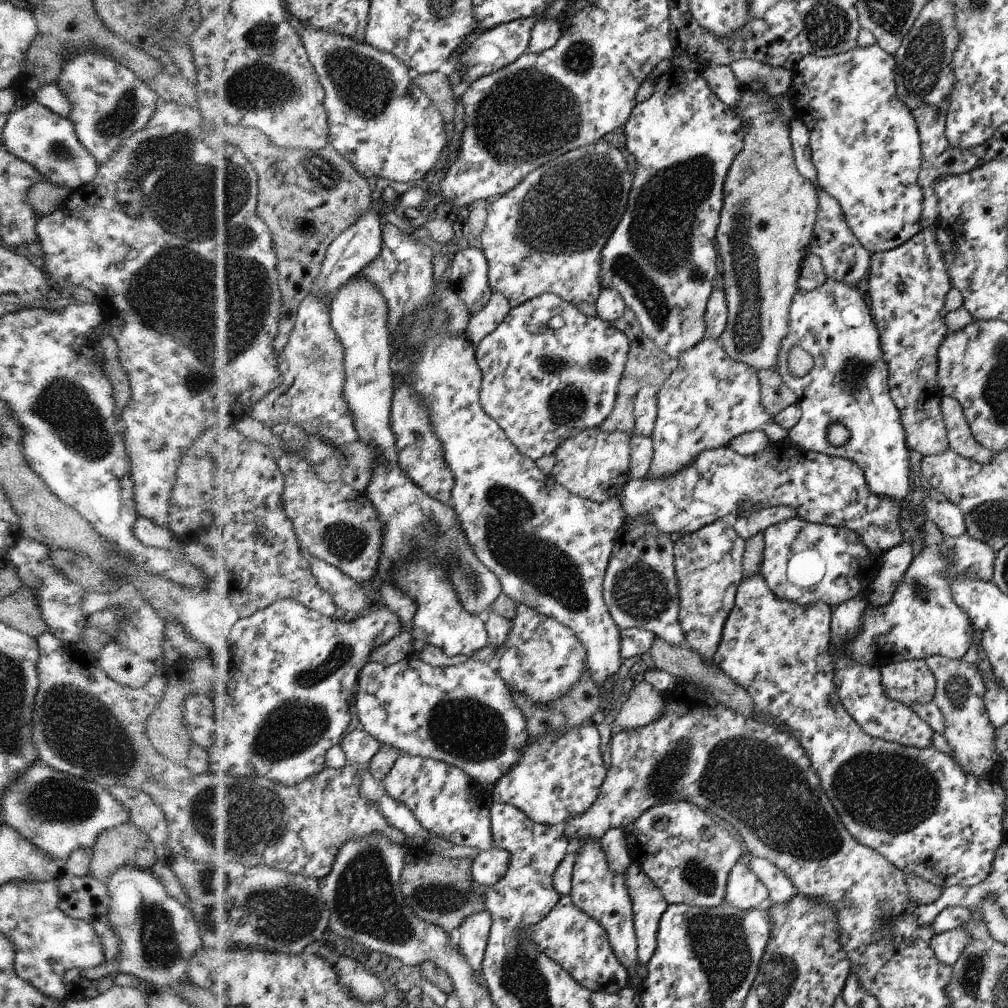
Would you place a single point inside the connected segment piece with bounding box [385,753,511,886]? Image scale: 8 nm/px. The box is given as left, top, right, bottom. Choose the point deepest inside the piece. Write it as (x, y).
(444, 798)

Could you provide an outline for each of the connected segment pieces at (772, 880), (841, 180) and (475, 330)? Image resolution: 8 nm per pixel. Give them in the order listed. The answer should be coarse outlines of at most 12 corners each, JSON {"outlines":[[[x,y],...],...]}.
{"outlines":[[[753,857],[751,871],[770,893],[768,901],[788,904],[798,889],[783,869]],[[878,43],[787,92],[868,252],[920,228],[918,121]],[[493,292],[480,312],[469,315],[472,348],[508,316],[508,298]]]}

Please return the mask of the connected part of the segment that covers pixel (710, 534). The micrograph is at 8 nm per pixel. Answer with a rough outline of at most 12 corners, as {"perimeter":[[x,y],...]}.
{"perimeter":[[728,515],[673,544],[685,644],[715,664],[742,580]]}

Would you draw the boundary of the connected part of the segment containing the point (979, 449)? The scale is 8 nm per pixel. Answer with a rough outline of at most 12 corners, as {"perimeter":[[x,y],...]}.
{"perimeter":[[943,397],[952,450],[978,464],[992,462],[976,442],[959,402]]}

